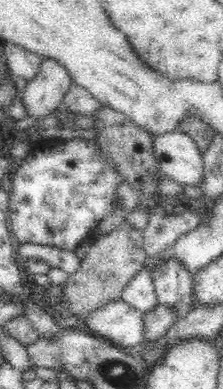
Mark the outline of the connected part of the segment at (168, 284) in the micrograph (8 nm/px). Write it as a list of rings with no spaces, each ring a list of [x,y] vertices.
[[[169,255],[161,259],[152,270],[152,281],[158,302],[169,305],[177,311],[177,318],[181,318],[193,306],[194,275],[189,273],[187,265]]]

